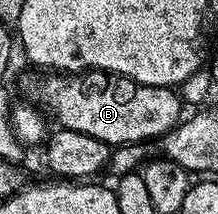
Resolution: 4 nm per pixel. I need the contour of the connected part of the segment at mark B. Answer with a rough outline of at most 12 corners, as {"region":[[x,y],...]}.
{"region":[[107,70],[21,78],[24,101],[110,148],[164,139],[176,89]]}

